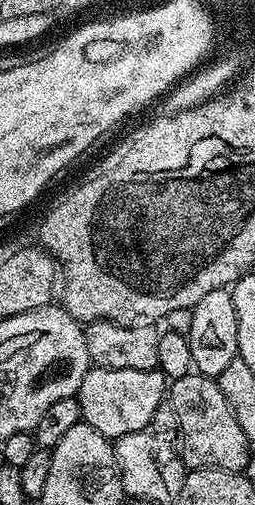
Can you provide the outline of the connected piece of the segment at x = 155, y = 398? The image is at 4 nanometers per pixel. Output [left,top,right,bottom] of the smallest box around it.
[76,366,168,440]

